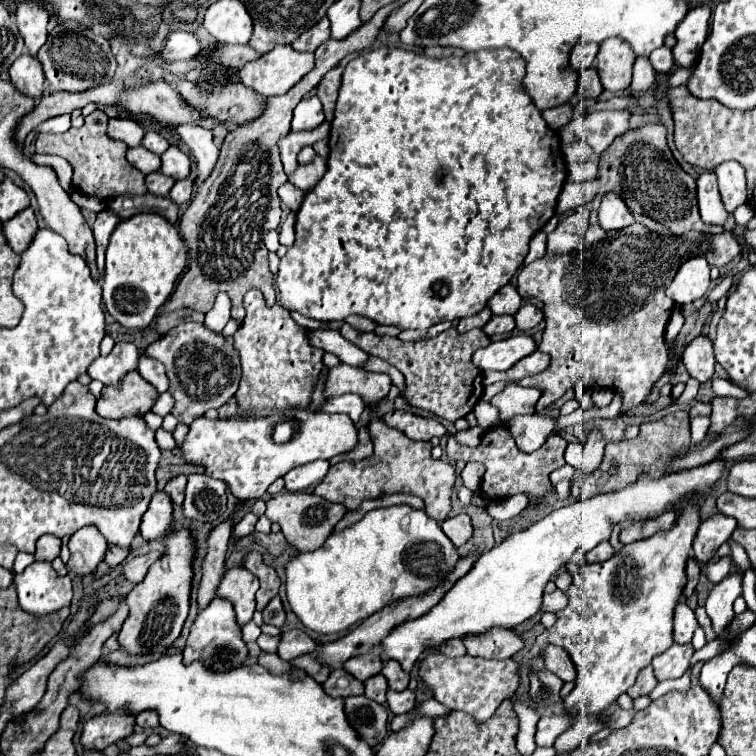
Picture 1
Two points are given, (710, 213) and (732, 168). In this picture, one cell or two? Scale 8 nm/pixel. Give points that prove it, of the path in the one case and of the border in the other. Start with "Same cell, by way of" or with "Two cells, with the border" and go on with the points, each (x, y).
Two cells, with the border (714, 171), (714, 176), (717, 176), (718, 181), (718, 192), (720, 193), (722, 204), (725, 206), (725, 211), (728, 214)

